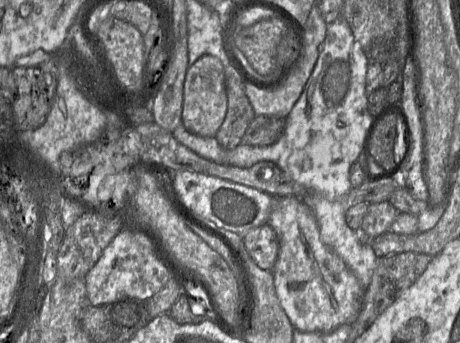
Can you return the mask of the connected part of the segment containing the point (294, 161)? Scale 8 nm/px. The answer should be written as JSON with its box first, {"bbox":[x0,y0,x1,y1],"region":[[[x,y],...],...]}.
{"bbox":[173,17,378,290],"region":[[[341,17],[327,26],[326,38],[316,65],[304,90],[286,118],[286,128],[281,138],[269,146],[251,146],[240,144],[233,150],[225,150],[215,137],[202,137],[189,132],[183,124],[173,132],[173,136],[181,144],[199,156],[218,164],[249,168],[261,161],[273,162],[282,168],[291,178],[309,190],[309,195],[299,198],[313,211],[320,229],[322,241],[328,245],[354,272],[360,284],[366,290],[378,265],[378,257],[374,253],[370,238],[363,230],[353,230],[345,218],[346,210],[341,198],[350,191],[350,167],[357,161],[360,153],[366,150],[366,141],[375,120],[368,109],[368,93],[366,74],[369,59],[361,45],[355,40],[347,21]]]}

